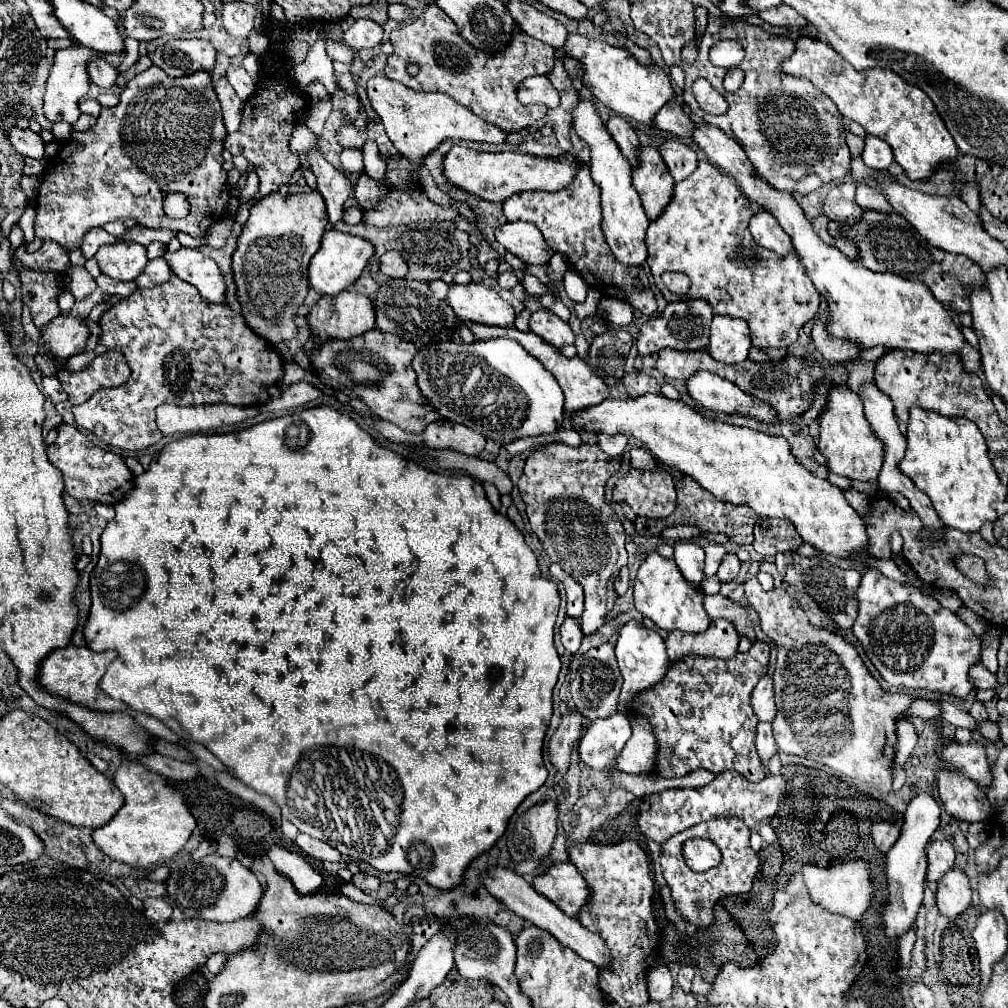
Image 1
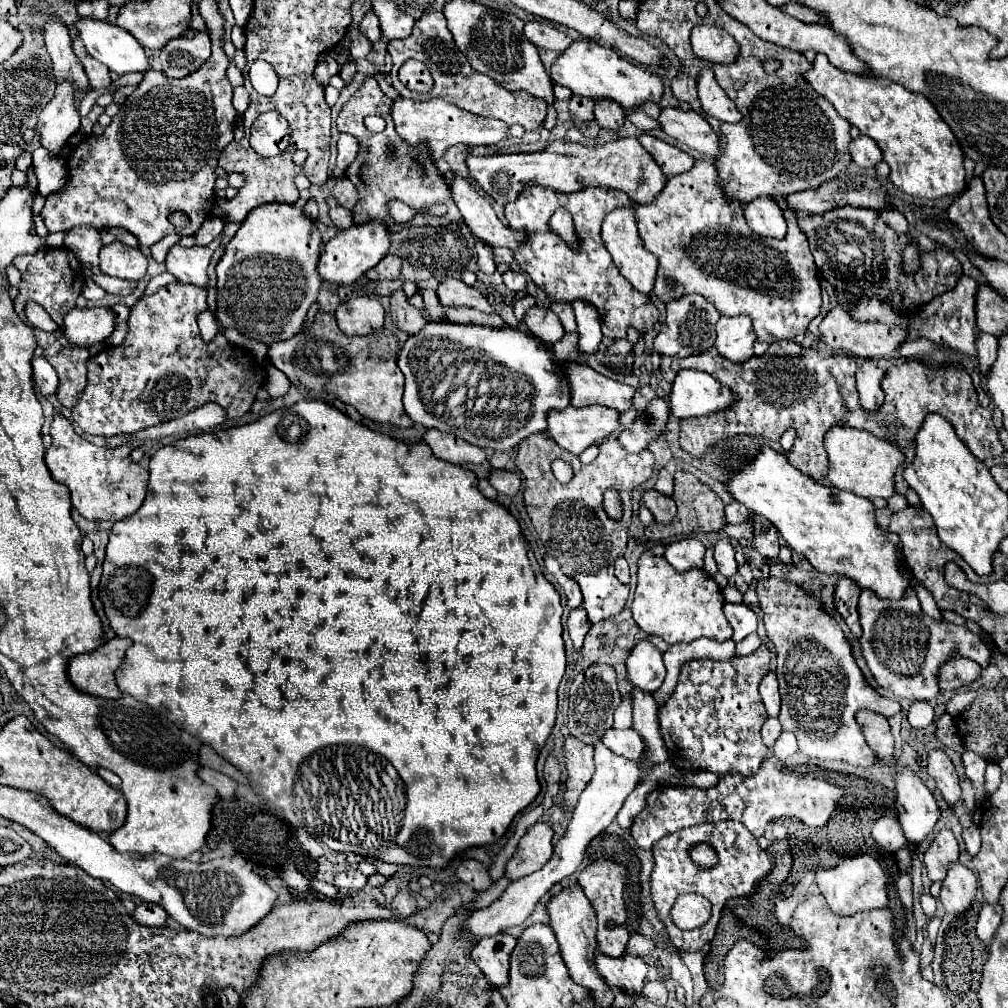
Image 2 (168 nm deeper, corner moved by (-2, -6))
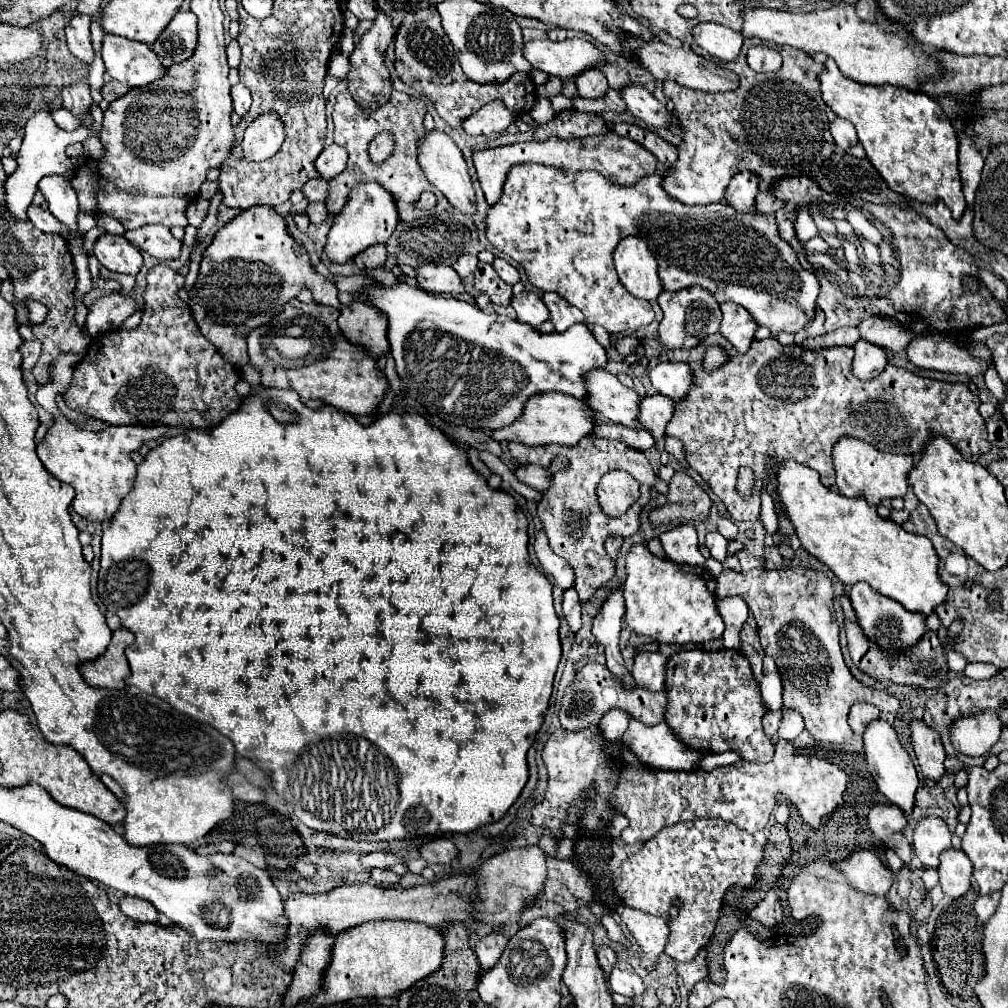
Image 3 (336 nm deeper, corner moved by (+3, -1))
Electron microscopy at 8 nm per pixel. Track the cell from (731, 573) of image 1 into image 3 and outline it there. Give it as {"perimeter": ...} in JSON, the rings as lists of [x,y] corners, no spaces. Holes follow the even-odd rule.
{"perimeter":[[[708,532],[706,534],[706,548],[710,550],[710,554],[716,558],[716,560],[724,560],[726,558],[726,546],[728,546],[728,540],[720,534],[720,532]]]}

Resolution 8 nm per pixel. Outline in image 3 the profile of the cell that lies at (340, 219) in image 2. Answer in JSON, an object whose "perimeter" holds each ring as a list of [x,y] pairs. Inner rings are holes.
{"perimeter":[[[322,202],[320,204],[308,204],[304,212],[308,214],[310,222],[314,222],[314,224],[320,224],[320,222],[324,222],[328,218],[328,212],[326,212],[326,208],[324,208]]]}

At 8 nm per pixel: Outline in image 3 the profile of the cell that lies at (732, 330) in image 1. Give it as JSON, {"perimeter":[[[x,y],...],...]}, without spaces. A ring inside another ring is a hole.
{"perimeter":[[[724,302],[722,314],[724,316],[722,316],[720,332],[734,344],[734,348],[738,352],[748,352],[748,348],[754,340],[754,332],[758,328],[758,324],[750,316],[750,312],[746,308],[742,308],[740,304]]]}

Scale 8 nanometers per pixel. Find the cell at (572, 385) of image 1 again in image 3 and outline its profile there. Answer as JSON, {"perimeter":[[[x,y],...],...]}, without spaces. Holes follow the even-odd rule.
{"perimeter":[[[606,370],[590,372],[590,376],[586,376],[586,390],[586,402],[594,412],[606,416],[614,424],[638,430],[644,428],[638,422],[640,396],[634,388],[622,386],[614,374]]]}

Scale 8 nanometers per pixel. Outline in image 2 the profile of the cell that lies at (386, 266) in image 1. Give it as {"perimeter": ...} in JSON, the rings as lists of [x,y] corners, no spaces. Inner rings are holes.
{"perimeter":[[[385,255],[381,259],[379,265],[375,265],[367,277],[371,277],[371,273],[375,275],[375,279],[387,279],[387,281],[393,281],[393,279],[399,279],[401,275],[401,261],[397,255]]]}

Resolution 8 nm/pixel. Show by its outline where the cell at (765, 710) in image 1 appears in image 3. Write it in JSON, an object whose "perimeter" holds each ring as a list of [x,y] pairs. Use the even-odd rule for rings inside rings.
{"perimeter":[[[764,656],[764,678],[760,682],[760,694],[770,710],[782,708],[782,678],[774,658]]]}

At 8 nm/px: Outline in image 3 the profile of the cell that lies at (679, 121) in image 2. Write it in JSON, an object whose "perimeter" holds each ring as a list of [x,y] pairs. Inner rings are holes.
{"perimeter":[[[626,84],[620,90],[620,96],[626,102],[626,110],[632,112],[642,122],[646,122],[648,126],[666,126],[670,122],[676,122],[676,116],[672,114],[672,118],[668,118],[666,106],[640,84]]]}

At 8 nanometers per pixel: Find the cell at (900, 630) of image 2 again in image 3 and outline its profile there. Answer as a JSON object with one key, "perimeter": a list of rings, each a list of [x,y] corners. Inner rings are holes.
{"perimeter":[[[856,582],[854,586],[850,586],[848,596],[852,600],[862,630],[872,642],[878,642],[880,648],[908,648],[912,642],[918,642],[918,636],[926,632],[926,624],[924,624],[926,620],[922,620],[922,616],[914,616],[914,612],[906,612],[906,608],[874,592],[866,582]]]}

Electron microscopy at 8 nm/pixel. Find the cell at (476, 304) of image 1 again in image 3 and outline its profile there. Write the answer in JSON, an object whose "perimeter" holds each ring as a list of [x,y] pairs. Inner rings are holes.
{"perimeter":[[[422,264],[416,268],[416,282],[422,290],[432,294],[462,294],[464,284],[454,268],[442,264]]]}

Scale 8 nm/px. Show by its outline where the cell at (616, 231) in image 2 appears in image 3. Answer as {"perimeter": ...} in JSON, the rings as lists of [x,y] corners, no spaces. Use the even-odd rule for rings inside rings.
{"perimeter":[[[626,236],[614,252],[614,264],[622,286],[636,298],[656,300],[664,290],[658,276],[658,264],[644,240]]]}

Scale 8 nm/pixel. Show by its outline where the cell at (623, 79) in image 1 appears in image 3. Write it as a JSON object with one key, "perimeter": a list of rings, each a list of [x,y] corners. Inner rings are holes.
{"perimeter":[[[532,38],[522,44],[522,54],[534,68],[558,78],[576,76],[584,72],[584,68],[596,68],[604,62],[600,50],[582,38],[568,38],[562,42]]]}

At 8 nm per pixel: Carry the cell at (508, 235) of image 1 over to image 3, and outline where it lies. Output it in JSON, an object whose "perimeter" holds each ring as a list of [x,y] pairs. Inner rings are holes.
{"perimeter":[[[440,130],[426,132],[418,142],[418,164],[420,164],[422,172],[426,174],[428,182],[436,190],[440,190],[454,208],[458,208],[460,212],[474,210],[474,188],[472,188],[472,182],[470,182],[466,162],[462,158],[460,148],[454,144],[454,140],[448,134],[444,134]]]}

